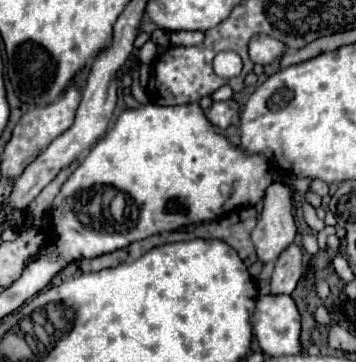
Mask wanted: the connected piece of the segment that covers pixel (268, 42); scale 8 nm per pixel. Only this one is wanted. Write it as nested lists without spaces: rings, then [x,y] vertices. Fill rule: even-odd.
[[[256,34],[250,38],[248,44],[248,56],[254,64],[270,64],[276,58],[280,58],[286,52],[286,46],[266,34]]]

